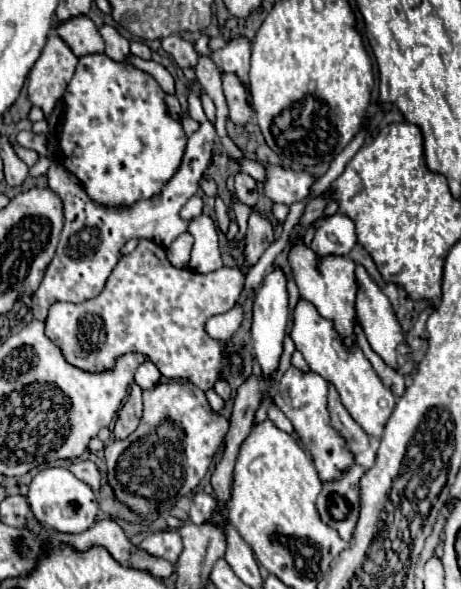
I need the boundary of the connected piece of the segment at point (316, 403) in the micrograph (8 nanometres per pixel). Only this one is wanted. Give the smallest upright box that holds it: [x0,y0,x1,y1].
[273,367,353,481]

